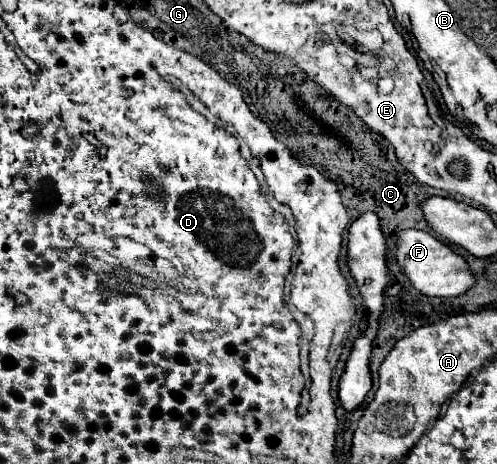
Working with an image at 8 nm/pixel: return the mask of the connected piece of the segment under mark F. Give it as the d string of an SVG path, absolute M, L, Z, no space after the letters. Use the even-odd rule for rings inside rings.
M404 230L396 246L396 260L402 266L406 278L412 282L412 286L426 296L440 296L440 298L462 296L476 284L476 278L468 262L460 254L450 250L444 242L434 238L430 232Z

